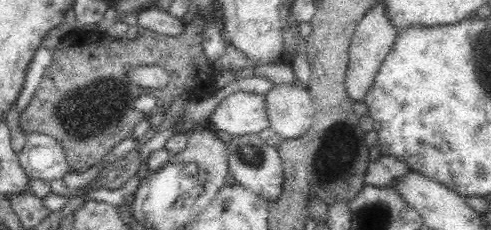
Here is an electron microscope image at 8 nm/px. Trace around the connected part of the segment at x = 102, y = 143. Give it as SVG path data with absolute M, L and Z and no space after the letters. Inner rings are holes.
M196 16L191 23L185 22L185 30L179 36L165 36L151 29L138 28L138 34L133 40L128 38L117 39L113 42L105 38L85 38L87 34L84 28L67 29L59 44L52 50L52 59L47 67L41 82L31 97L27 108L20 114L19 125L26 133L38 132L53 137L62 146L65 153L69 172L85 171L89 167L97 167L98 162L111 152L123 139L131 136L132 128L148 118L145 113L140 113L133 107L134 101L145 93L156 96L156 107L153 113L163 113L169 110L173 100L183 92L190 94L190 98L207 95L213 90L212 64L207 60L202 47L202 30L206 22L202 17ZM157 65L164 68L169 74L169 82L163 88L143 88L133 84L126 78L129 72L136 66Z

